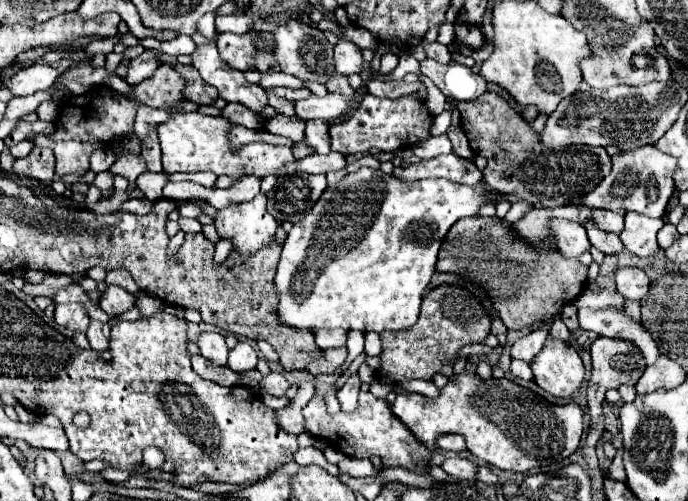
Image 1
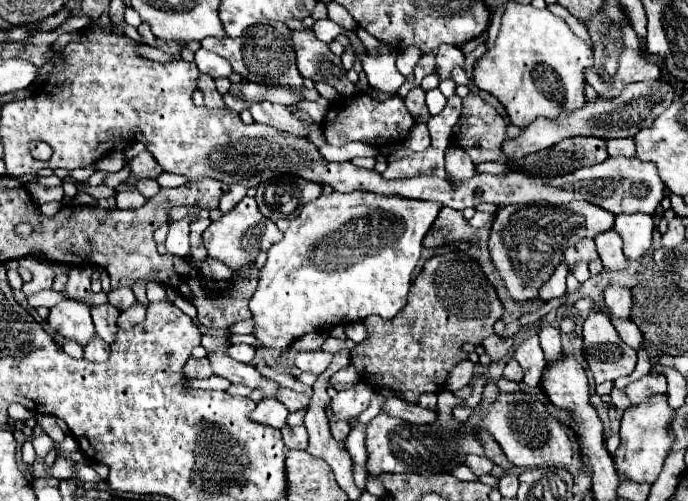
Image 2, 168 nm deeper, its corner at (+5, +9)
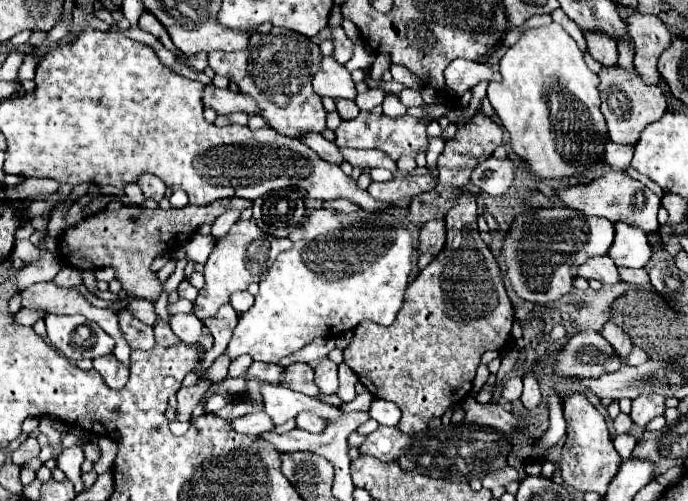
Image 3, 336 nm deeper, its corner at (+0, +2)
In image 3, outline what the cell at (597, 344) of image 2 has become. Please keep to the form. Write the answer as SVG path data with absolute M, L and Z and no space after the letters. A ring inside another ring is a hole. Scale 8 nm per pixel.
M578 332L562 346L556 354L554 374L556 376L578 376L598 378L606 372L618 370L622 360L614 348L598 332Z

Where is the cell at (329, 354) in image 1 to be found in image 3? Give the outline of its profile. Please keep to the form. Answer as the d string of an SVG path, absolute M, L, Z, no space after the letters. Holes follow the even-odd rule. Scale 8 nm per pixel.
M322 358L316 366L314 366L314 382L316 386L320 388L320 394L334 394L338 392L338 366L328 360L328 358Z

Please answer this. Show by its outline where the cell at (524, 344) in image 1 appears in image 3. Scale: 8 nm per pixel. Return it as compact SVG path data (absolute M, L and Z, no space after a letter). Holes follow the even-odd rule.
M528 374L524 378L524 392L522 392L522 398L520 400L522 400L524 408L528 408L528 410L540 406L540 402L542 402L542 394L540 394L538 382L536 382L536 378L532 374Z

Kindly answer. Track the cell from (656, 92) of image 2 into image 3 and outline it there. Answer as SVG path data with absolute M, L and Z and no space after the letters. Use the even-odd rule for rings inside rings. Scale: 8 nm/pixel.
M488 158L486 162L478 164L472 174L470 174L470 182L480 188L482 192L488 192L490 196L500 196L504 194L514 178L514 162L504 158L504 160L496 160L496 158Z

